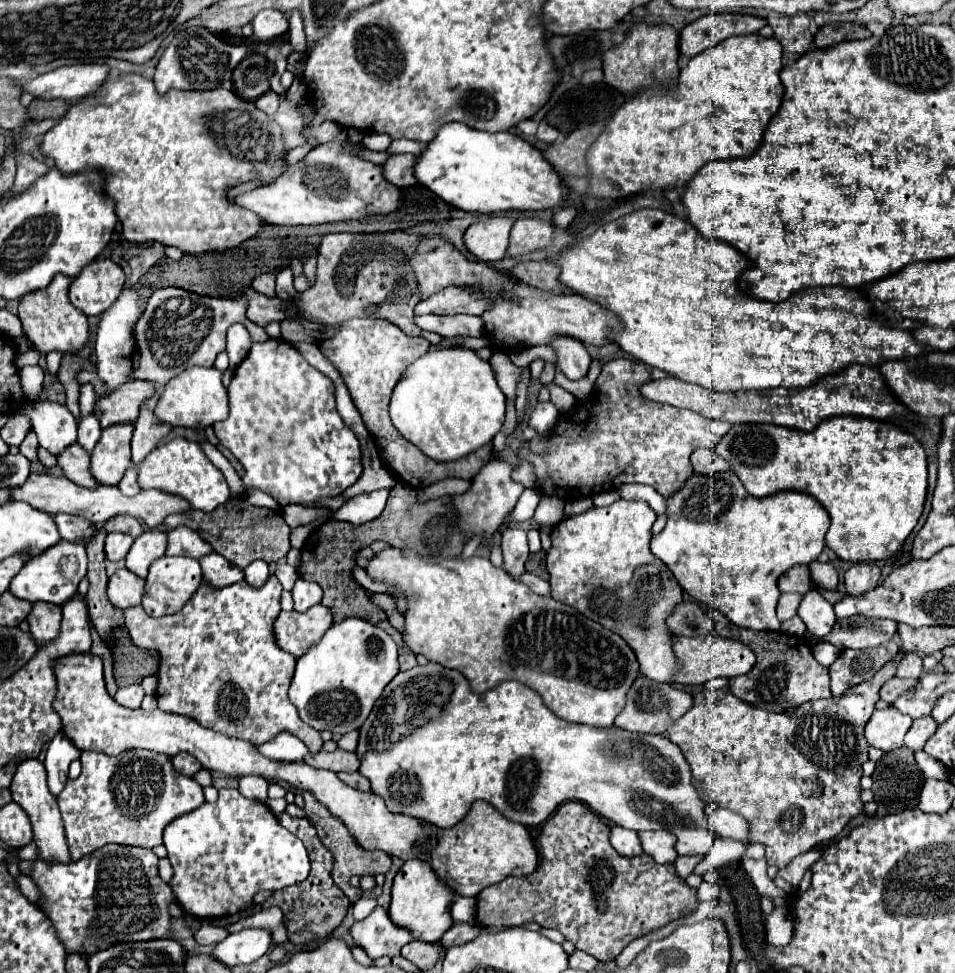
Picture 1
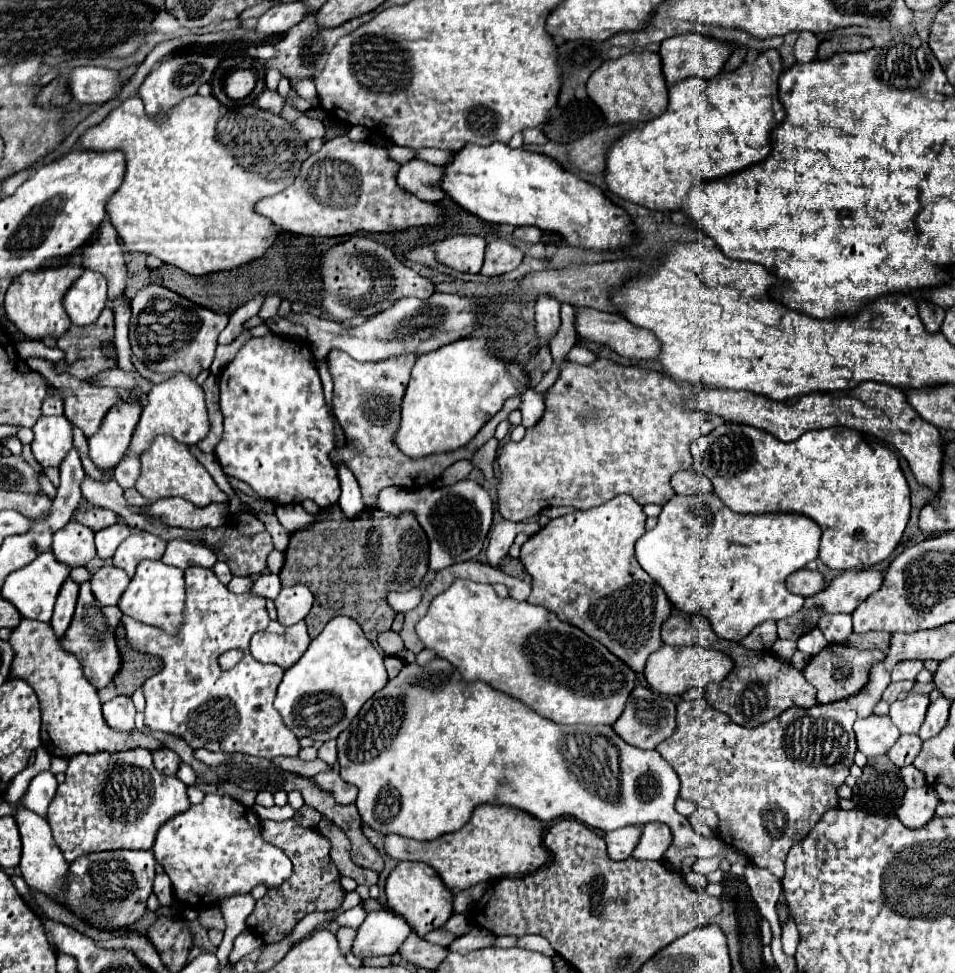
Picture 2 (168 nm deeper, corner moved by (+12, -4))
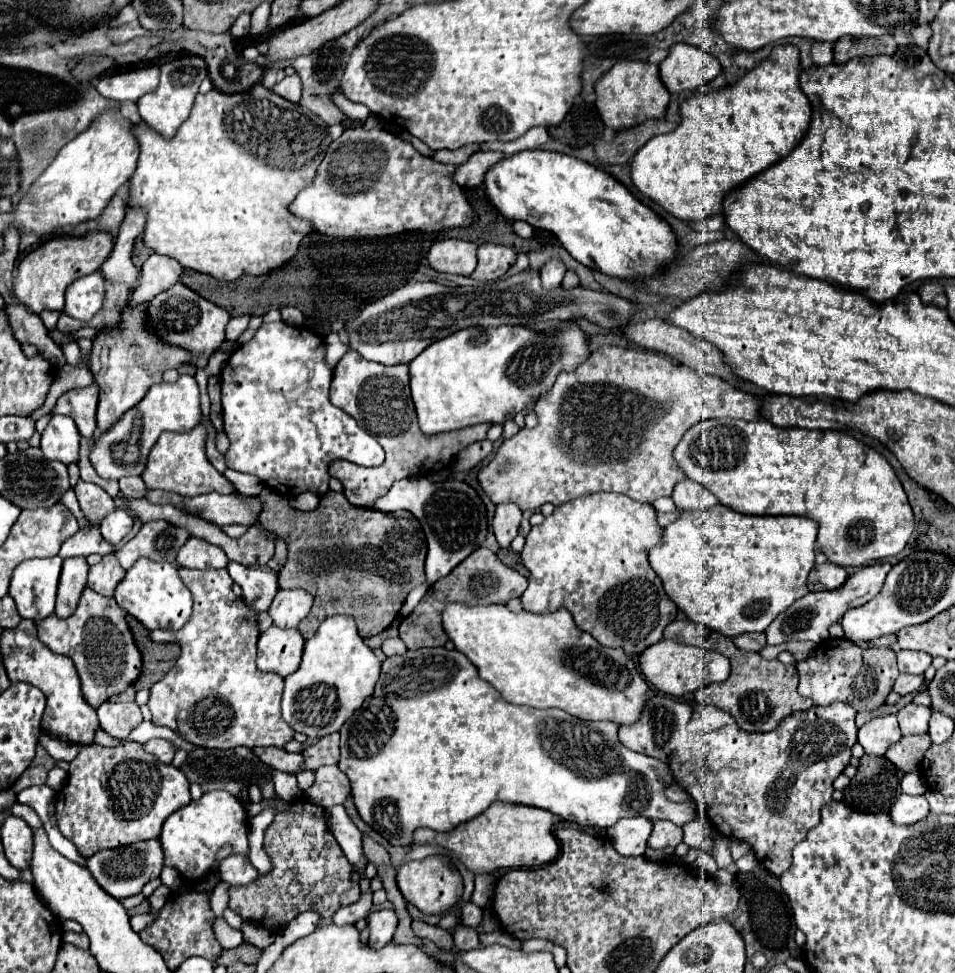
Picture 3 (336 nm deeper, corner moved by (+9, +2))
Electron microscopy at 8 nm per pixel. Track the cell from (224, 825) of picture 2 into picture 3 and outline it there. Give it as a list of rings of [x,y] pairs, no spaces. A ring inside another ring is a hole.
[[[209,791],[201,799],[175,811],[165,823],[159,837],[165,851],[165,865],[175,867],[189,879],[205,877],[215,863],[215,855],[223,845],[233,845],[233,853],[249,853],[247,813],[243,805],[227,791]]]

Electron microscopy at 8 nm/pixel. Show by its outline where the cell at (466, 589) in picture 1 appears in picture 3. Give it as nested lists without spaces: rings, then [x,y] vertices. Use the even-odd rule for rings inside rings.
[[[449,603],[443,611],[443,629],[455,643],[457,651],[467,655],[477,665],[479,675],[491,683],[505,701],[529,707],[557,707],[583,721],[613,721],[631,725],[639,721],[643,705],[647,703],[649,685],[635,667],[635,661],[623,649],[609,649],[599,645],[589,633],[577,629],[571,613],[559,609],[557,613],[511,613],[505,605],[475,605]]]

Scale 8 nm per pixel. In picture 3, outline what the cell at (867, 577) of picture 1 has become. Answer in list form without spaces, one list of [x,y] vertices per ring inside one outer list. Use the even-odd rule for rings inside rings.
[[[881,561],[881,563],[875,563],[875,565],[869,565],[869,567],[863,567],[863,569],[855,571],[847,579],[847,583],[843,587],[835,589],[835,591],[827,591],[827,593],[811,591],[811,593],[807,593],[805,597],[795,601],[787,611],[783,611],[765,629],[767,643],[769,645],[781,645],[781,643],[787,643],[787,641],[815,641],[815,643],[821,643],[821,641],[829,639],[829,627],[833,623],[837,623],[843,617],[845,611],[855,609],[857,605],[865,605],[867,601],[871,601],[871,597],[875,597],[881,591],[889,569],[891,569],[891,563]]]

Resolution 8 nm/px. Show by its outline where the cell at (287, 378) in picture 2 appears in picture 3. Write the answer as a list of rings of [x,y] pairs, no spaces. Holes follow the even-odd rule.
[[[277,321],[277,323],[263,323],[259,327],[259,331],[255,333],[255,337],[251,341],[247,341],[245,345],[241,345],[237,351],[231,353],[227,365],[221,371],[221,407],[223,407],[223,429],[231,441],[231,447],[225,455],[225,463],[229,469],[233,471],[241,471],[241,473],[251,473],[257,475],[269,489],[275,489],[279,495],[283,497],[295,497],[299,493],[311,491],[315,495],[325,495],[329,491],[329,463],[335,459],[345,459],[351,461],[355,465],[363,465],[363,467],[377,467],[383,463],[385,453],[383,447],[375,441],[375,437],[371,437],[369,433],[365,433],[363,429],[359,429],[359,425],[351,419],[351,415],[347,415],[345,411],[341,411],[339,407],[331,405],[329,401],[329,383],[333,377],[331,367],[325,363],[325,341],[311,329],[303,327],[303,325],[289,325],[285,321]]]

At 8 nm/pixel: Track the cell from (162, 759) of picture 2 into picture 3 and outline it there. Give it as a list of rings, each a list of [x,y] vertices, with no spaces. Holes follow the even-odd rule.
[[[151,739],[151,741],[147,741],[143,747],[145,747],[147,753],[155,755],[155,757],[157,757],[159,761],[163,761],[163,763],[171,763],[171,761],[173,761],[175,747],[173,747],[173,743],[169,743],[169,741],[165,741],[165,739]]]

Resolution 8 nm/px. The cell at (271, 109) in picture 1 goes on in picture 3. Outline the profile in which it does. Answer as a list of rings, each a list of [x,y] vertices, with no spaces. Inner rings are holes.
[[[289,75],[289,77],[285,77],[281,83],[277,83],[277,85],[273,85],[273,91],[275,93],[279,93],[281,97],[285,97],[287,101],[291,101],[291,103],[299,103],[299,99],[301,99],[301,79],[299,79],[299,75]]]

